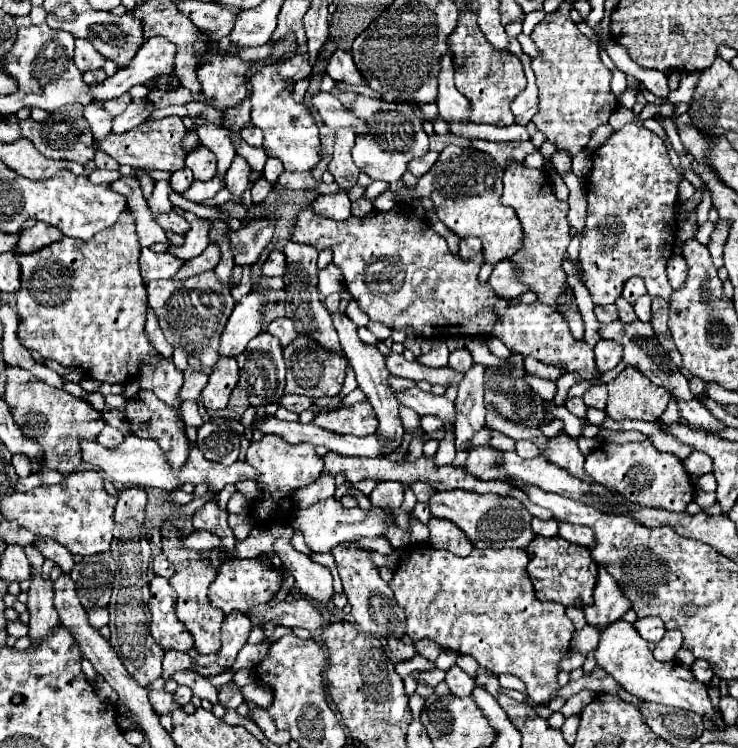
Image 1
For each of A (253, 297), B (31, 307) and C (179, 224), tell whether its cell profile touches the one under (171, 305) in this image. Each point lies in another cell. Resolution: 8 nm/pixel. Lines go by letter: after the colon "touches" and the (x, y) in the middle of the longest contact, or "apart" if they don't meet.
A: touches (223, 329)
B: touches (146, 293)
C: apart

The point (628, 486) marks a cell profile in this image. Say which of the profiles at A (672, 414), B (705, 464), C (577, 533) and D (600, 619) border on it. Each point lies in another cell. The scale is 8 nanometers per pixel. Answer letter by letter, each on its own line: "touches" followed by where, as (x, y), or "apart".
A: apart
B: touches (684, 466)
C: apart
D: apart

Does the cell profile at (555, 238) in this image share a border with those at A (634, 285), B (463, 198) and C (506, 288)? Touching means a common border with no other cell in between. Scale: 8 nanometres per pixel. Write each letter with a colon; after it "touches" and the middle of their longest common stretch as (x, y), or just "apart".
A: apart
B: touches (515, 214)
C: touches (516, 274)

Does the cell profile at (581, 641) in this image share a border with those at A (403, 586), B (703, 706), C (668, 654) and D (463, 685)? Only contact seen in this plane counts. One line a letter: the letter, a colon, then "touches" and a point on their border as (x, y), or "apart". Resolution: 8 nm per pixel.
A: touches (571, 638)
B: touches (598, 640)
C: apart
D: apart

